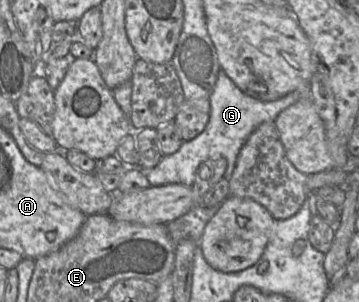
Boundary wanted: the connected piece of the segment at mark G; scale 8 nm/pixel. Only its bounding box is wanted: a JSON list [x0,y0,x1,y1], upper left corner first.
[146,69,311,187]

